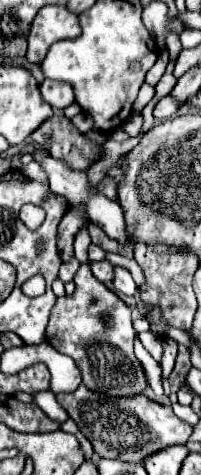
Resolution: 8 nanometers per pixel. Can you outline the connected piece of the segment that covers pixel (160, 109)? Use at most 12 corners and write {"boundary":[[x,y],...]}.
{"boundary":[[171,97],[163,99],[155,105],[155,119],[169,119],[179,111]]}

